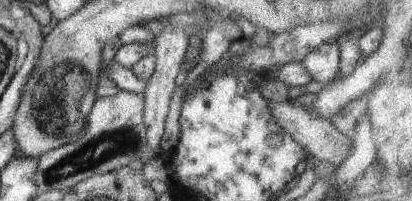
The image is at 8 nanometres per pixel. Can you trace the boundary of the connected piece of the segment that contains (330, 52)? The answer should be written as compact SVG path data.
M325 41L319 46L310 47L301 63L312 80L325 85L337 72L339 55L338 42Z

